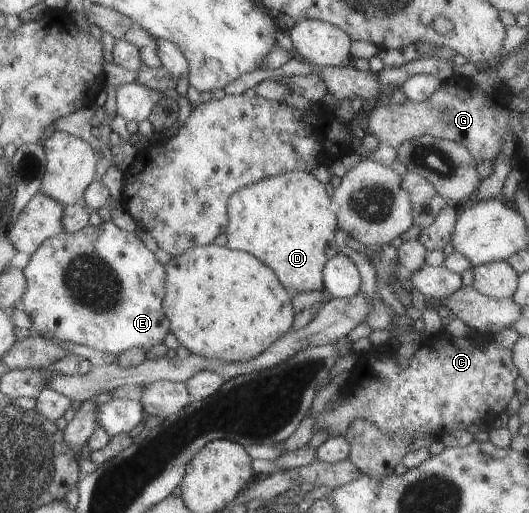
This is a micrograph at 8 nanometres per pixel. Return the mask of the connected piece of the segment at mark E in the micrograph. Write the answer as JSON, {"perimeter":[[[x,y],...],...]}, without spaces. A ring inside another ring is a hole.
{"perimeter":[[[102,221],[97,226],[87,225],[72,233],[61,231],[46,238],[30,254],[22,273],[25,290],[21,293],[19,307],[31,320],[30,330],[41,337],[54,337],[63,343],[118,355],[131,347],[147,352],[163,342],[169,332],[169,321],[161,304],[165,292],[164,266],[134,232],[121,230],[111,221]]]}

